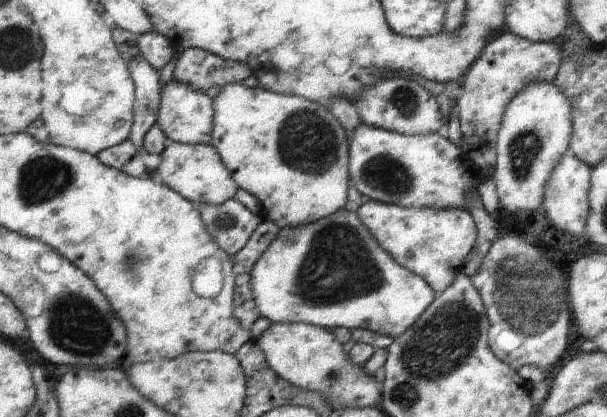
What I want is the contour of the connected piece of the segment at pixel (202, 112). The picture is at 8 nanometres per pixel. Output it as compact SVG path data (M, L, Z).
M172 80L162 87L160 105L157 111L156 125L163 131L163 134L179 144L210 144L213 128L213 107L212 100L204 92L192 89L192 85L178 80Z

